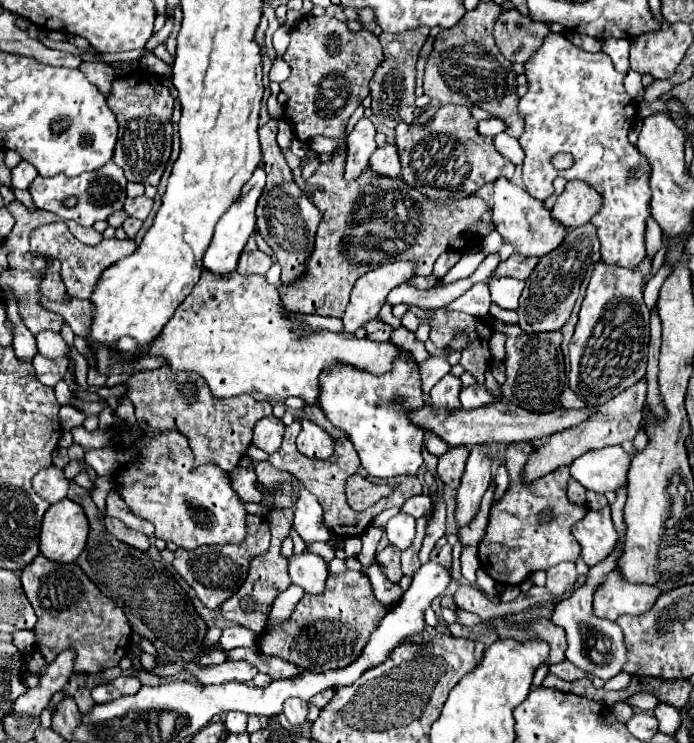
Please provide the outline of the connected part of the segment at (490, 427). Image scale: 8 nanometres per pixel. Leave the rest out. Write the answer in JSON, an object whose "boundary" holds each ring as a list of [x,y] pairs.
{"boundary":[[[492,401],[484,407],[476,409],[436,409],[432,405],[424,405],[416,411],[408,411],[408,419],[416,423],[416,427],[440,437],[446,441],[450,447],[456,445],[476,445],[476,443],[520,443],[520,441],[534,441],[534,439],[544,439],[548,435],[560,433],[564,429],[580,425],[584,419],[592,417],[596,413],[594,407],[584,407],[584,409],[564,409],[558,407],[552,413],[538,415],[530,413],[526,409],[520,409],[508,401]]]}

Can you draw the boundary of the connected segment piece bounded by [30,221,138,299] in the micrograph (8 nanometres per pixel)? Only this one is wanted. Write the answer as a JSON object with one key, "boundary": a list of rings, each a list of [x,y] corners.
{"boundary":[[[60,221],[60,223],[50,223],[50,225],[38,227],[38,231],[32,233],[30,247],[34,253],[44,255],[44,257],[54,257],[62,263],[62,279],[64,279],[66,293],[72,299],[88,299],[88,295],[92,295],[92,287],[96,285],[96,279],[100,277],[100,273],[106,267],[120,261],[122,257],[132,255],[138,245],[134,243],[134,239],[126,237],[126,239],[102,239],[98,245],[88,247],[88,245],[80,243],[70,233],[68,227]]]}

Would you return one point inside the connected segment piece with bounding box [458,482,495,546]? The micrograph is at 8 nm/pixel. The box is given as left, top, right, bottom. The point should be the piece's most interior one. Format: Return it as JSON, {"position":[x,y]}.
{"position":[471,534]}

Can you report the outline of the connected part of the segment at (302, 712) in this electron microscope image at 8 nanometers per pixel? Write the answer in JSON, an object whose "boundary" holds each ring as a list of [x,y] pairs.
{"boundary":[[[290,697],[286,703],[284,703],[284,709],[282,713],[286,715],[286,719],[292,723],[292,725],[304,725],[306,723],[306,715],[308,715],[308,703],[298,699],[298,697]]]}

